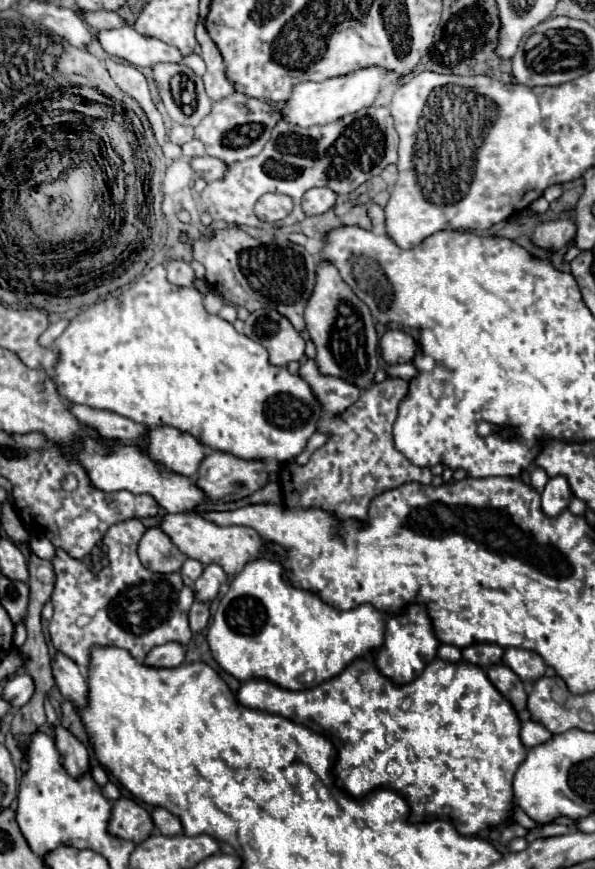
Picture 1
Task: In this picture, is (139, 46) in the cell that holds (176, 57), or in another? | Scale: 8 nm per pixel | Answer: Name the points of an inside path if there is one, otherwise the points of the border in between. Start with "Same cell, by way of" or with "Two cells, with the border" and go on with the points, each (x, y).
Same cell, by way of (158, 53)

